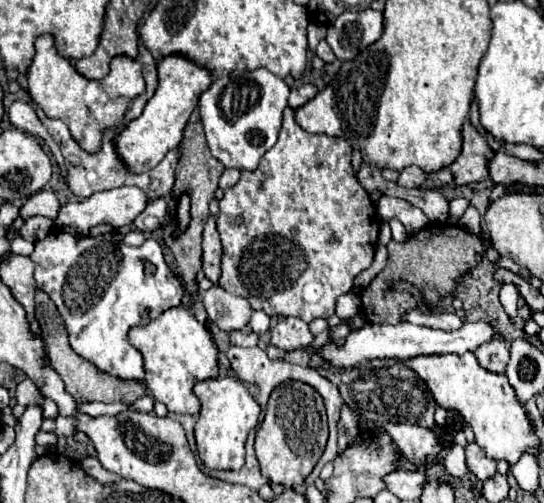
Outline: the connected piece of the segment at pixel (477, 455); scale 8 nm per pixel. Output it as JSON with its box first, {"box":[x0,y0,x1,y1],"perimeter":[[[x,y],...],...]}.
{"box":[465,442,497,482],"perimeter":[[[475,442],[467,444],[465,446],[465,452],[467,452],[467,466],[469,466],[469,470],[481,482],[485,482],[489,476],[493,476],[493,472],[497,472],[497,462],[495,460],[489,460],[485,456],[485,450],[479,444],[475,444]]]}

